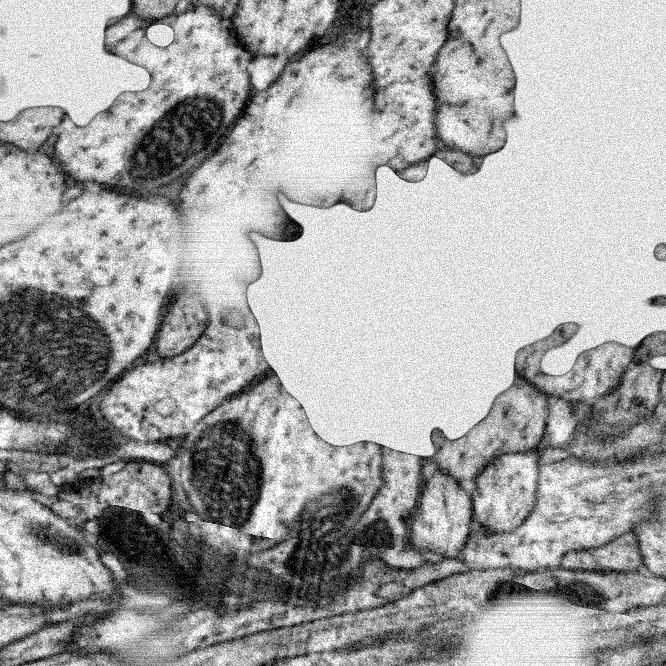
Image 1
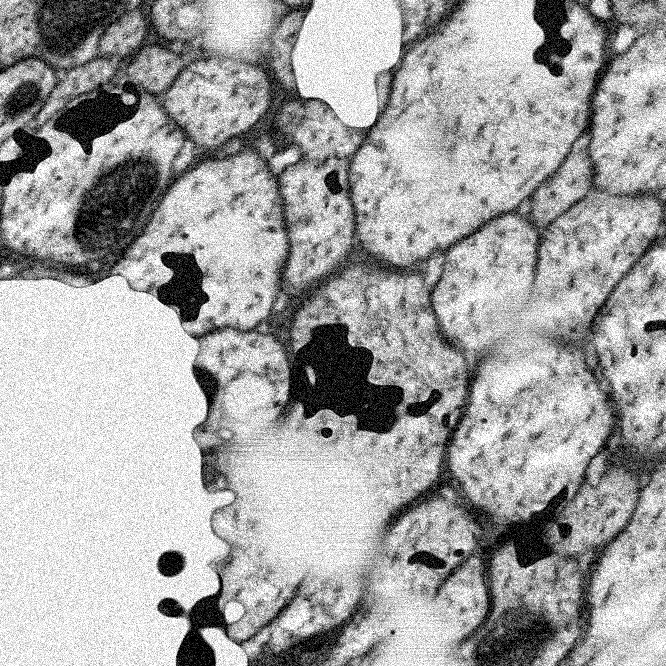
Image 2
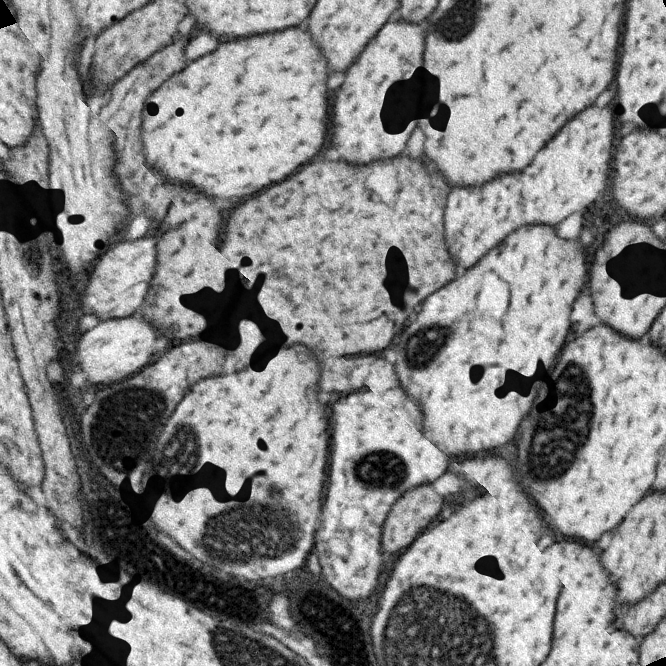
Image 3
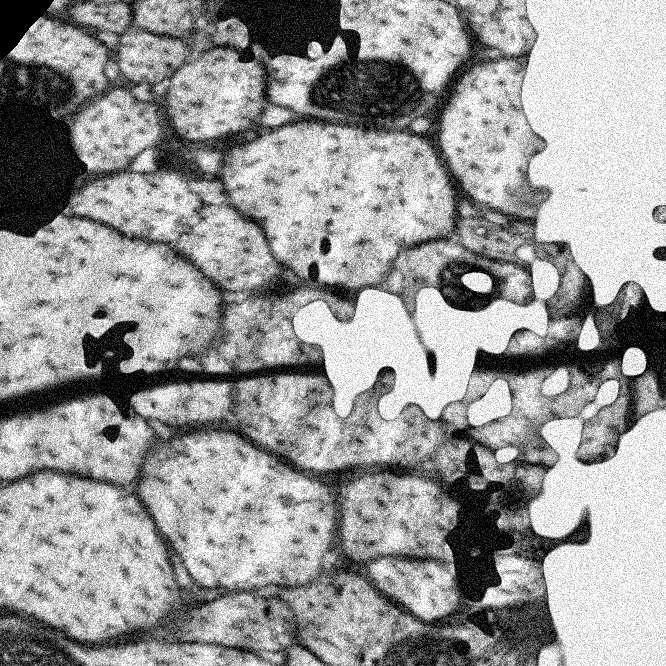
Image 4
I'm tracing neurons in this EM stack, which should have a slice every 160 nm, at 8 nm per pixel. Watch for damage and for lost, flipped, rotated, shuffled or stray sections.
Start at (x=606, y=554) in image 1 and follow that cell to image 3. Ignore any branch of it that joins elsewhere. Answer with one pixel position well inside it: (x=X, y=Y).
(x=27, y=165)

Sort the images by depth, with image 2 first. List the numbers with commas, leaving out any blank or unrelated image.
2, 4, 3, 1

